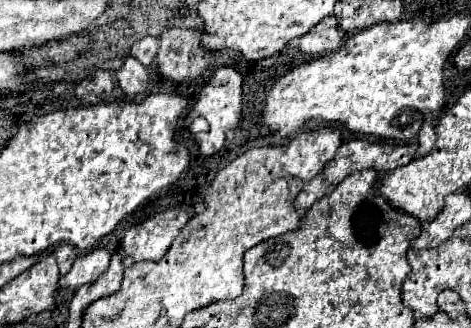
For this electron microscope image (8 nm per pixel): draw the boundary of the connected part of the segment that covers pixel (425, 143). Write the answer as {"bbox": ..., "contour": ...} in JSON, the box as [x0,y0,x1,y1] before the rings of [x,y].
{"bbox":[415,118,437,156],"contour":[[[425,118],[423,122],[423,128],[417,132],[417,140],[419,140],[419,148],[415,152],[415,156],[425,156],[437,142],[435,138],[435,132],[433,132],[433,124],[431,124],[431,118]]]}

